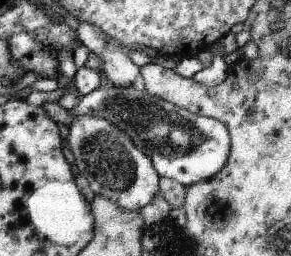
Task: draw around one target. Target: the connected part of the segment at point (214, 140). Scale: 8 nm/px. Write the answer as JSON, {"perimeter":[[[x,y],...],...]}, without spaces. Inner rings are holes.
{"perimeter":[[[139,76],[131,86],[114,86],[105,82],[95,91],[80,97],[74,116],[97,116],[113,123],[130,136],[138,150],[150,156],[159,177],[171,178],[187,189],[214,178],[230,159],[232,140],[228,124],[221,119],[191,113],[159,96],[151,96],[143,76]]]}

